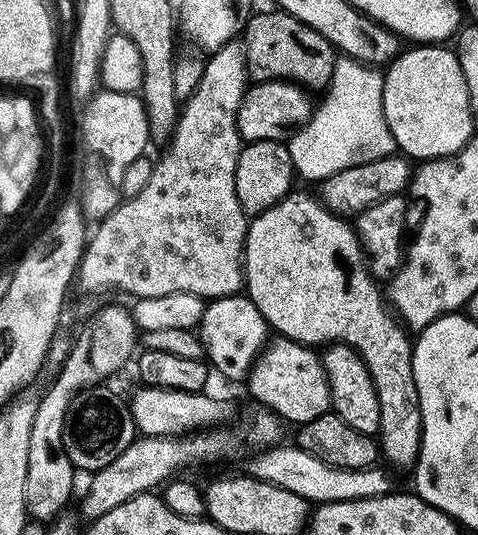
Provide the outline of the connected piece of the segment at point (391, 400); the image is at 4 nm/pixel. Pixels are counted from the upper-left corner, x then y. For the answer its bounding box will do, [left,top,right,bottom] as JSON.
[243,189,421,469]

